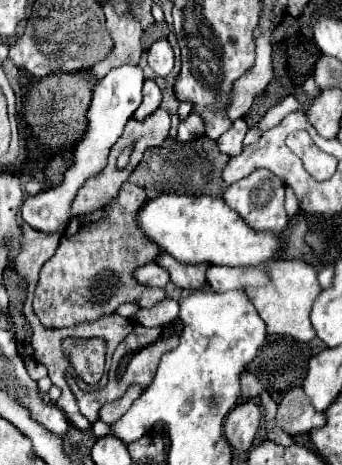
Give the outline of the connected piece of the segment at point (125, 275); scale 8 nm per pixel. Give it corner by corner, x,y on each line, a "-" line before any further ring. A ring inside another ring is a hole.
124,183
106,207
70,219
54,257
40,271
34,295
34,313
46,329
98,321
124,303
138,303
148,309
166,297
164,289
146,287
134,279
134,271
154,263
160,253
158,245
148,245
146,237
140,237
134,229
134,213
144,201
144,189
134,183

